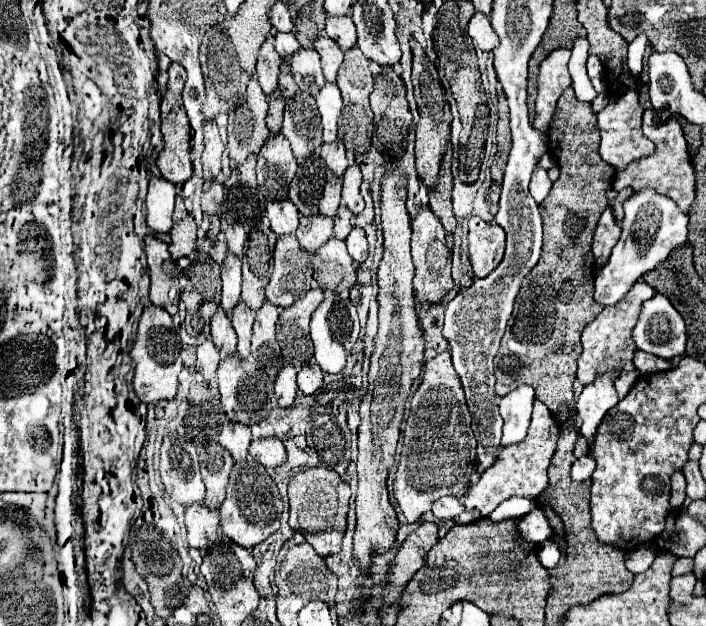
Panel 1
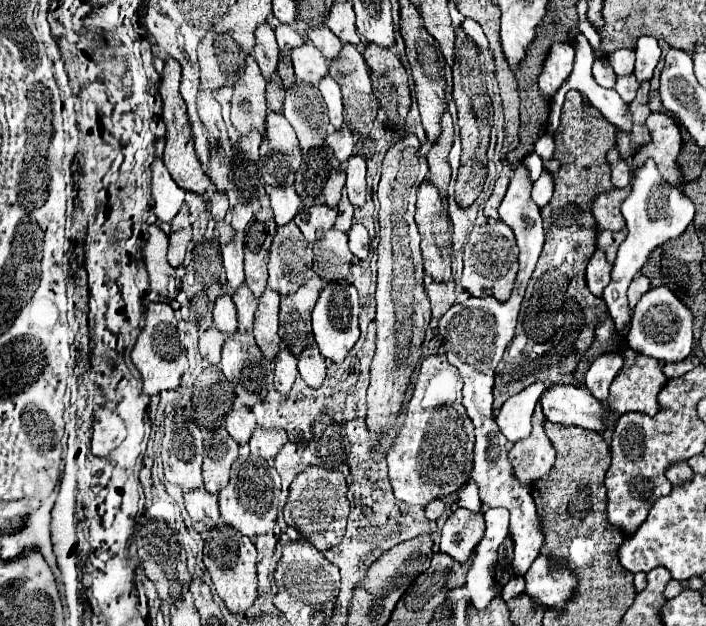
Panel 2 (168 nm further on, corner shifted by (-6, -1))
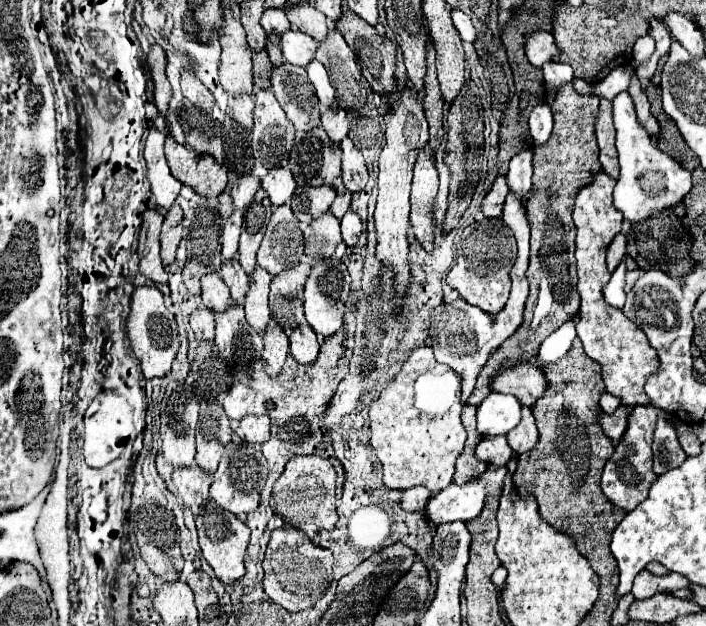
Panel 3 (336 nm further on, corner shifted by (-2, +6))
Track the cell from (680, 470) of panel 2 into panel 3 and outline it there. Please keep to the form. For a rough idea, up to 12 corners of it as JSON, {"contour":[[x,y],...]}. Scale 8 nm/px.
{"contour":[[659,419],[653,433],[653,471],[657,475],[687,459],[675,427]]}

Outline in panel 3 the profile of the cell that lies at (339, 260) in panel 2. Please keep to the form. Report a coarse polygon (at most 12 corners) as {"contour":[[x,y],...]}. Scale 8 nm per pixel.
{"contour":[[331,211],[305,229],[305,255],[331,257],[341,243],[339,219]]}

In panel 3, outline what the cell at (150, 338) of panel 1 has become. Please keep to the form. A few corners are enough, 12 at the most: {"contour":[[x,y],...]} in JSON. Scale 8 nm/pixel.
{"contour":[[135,287],[127,333],[145,379],[177,355],[175,317],[157,287]]}

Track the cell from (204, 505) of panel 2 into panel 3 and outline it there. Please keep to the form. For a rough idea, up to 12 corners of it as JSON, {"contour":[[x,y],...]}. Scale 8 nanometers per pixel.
{"contour":[[199,465],[177,467],[173,483],[197,515],[213,477]]}

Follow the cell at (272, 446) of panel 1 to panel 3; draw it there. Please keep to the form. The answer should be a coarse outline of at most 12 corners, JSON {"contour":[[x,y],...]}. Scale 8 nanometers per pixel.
{"contour":[[249,415],[235,433],[259,445],[269,439],[267,415]]}

